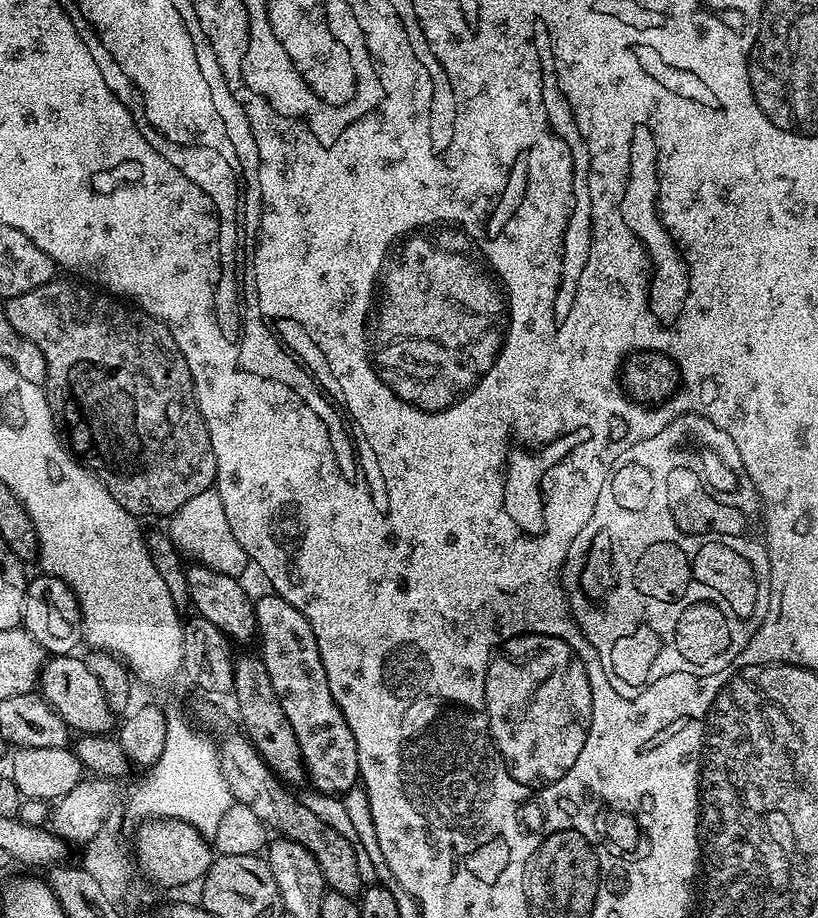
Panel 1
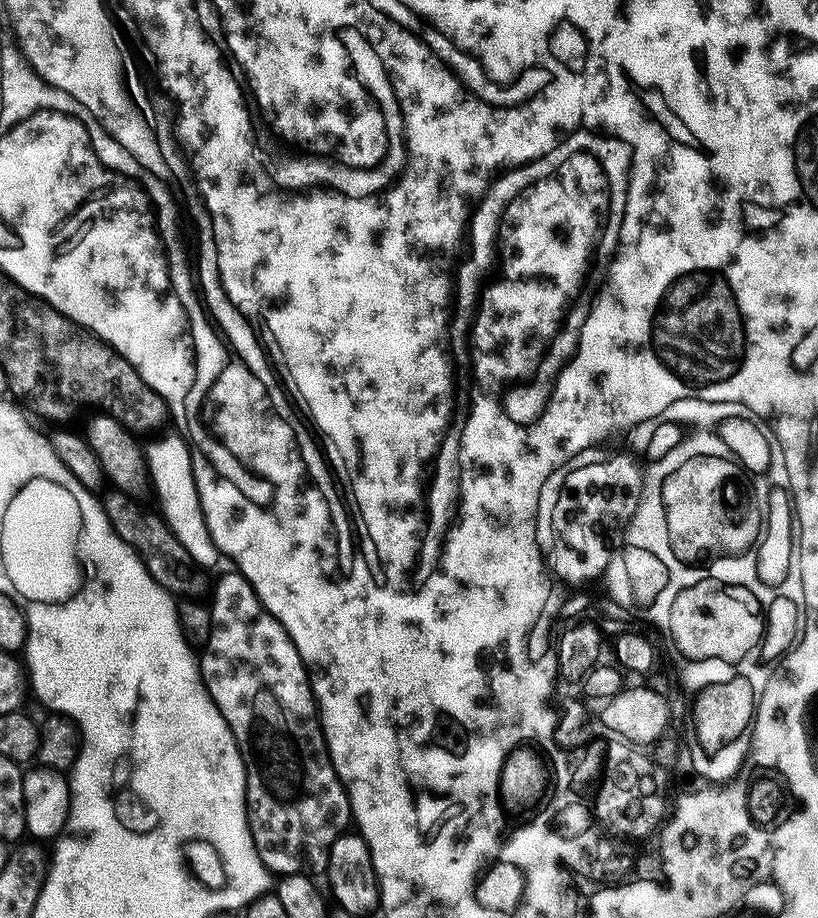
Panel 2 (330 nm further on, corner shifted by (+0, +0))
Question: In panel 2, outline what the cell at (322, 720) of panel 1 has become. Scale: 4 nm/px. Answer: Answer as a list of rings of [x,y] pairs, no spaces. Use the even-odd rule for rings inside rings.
[[[229,570],[225,576],[215,577],[214,587],[211,589],[212,604],[210,611],[212,614],[212,633],[208,643],[203,645],[199,653],[200,661],[200,679],[208,687],[210,698],[218,706],[222,718],[226,718],[226,726],[234,734],[236,744],[240,747],[240,753],[244,759],[244,769],[246,770],[246,798],[248,799],[248,825],[250,834],[254,838],[254,846],[262,858],[262,862],[273,874],[279,874],[281,877],[298,876],[301,874],[323,873],[328,867],[328,855],[330,846],[340,836],[345,835],[347,826],[352,820],[352,807],[348,805],[348,790],[343,782],[338,778],[338,774],[332,765],[332,759],[328,753],[328,747],[324,741],[324,730],[320,727],[320,714],[316,707],[316,695],[312,692],[312,682],[305,668],[290,634],[284,627],[277,622],[272,615],[262,606],[258,594],[250,586],[250,582],[238,571]]]

